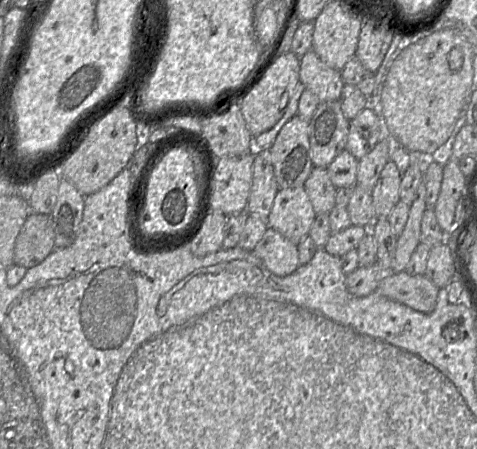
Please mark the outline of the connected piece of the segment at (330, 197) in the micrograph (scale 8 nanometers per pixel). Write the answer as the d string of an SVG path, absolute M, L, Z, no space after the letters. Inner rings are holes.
M313 167L304 187L316 214L329 214L336 206L337 188L333 185L327 168Z

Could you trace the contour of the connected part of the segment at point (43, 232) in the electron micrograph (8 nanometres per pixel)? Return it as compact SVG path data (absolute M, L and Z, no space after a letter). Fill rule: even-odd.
M31 212L16 237L13 263L31 268L41 263L55 248L51 215Z

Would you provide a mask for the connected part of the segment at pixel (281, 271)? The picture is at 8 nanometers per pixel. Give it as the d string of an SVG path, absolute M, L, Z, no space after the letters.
M272 227L267 228L253 252L277 276L287 276L300 265L297 244Z

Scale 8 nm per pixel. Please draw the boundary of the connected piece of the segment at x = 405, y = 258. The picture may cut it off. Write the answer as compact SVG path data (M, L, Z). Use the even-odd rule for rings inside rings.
M423 175L423 181L418 187L416 198L410 206L405 228L397 238L396 252L391 272L399 273L405 271L411 255L420 244L421 221L423 213L427 209L425 195L426 185Z

